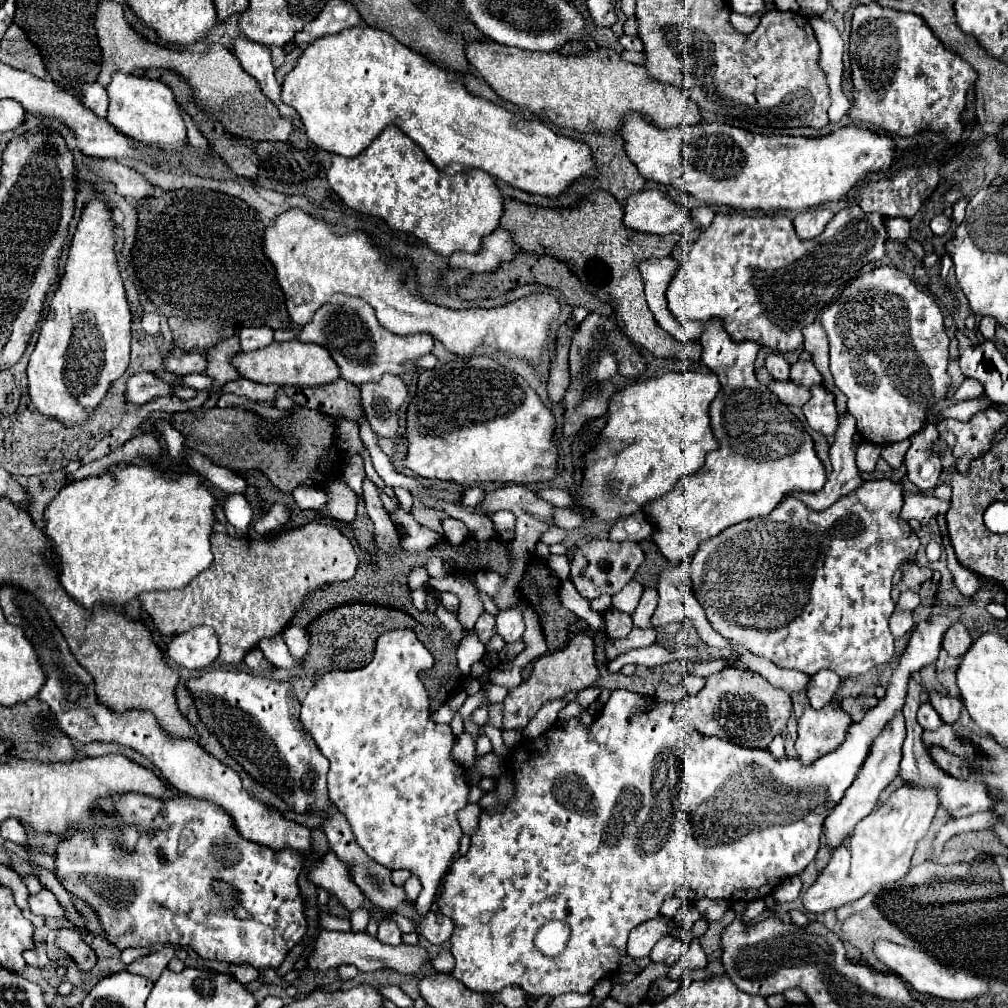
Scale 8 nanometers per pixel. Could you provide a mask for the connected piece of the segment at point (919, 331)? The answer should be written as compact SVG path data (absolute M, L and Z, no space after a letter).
M880 266L880 268L876 268L874 272L868 272L868 274L864 274L862 278L854 280L854 282L842 292L842 296L840 296L818 320L820 320L820 324L822 324L822 328L824 328L824 332L826 332L826 336L828 336L828 344L830 344L830 372L832 372L832 376L834 376L836 386L848 396L848 412L850 412L850 416L854 416L854 420L856 420L858 434L860 434L864 440L868 440L868 442L892 444L892 442L906 440L906 438L910 438L914 432L922 430L924 424L926 424L926 410L928 410L934 402L946 398L946 392L948 392L948 388L950 388L950 384L952 384L950 378L948 378L948 372L946 372L946 370L948 370L948 356L950 356L950 354L948 354L948 336L946 336L946 330L944 330L944 316L942 316L940 308L936 306L936 302L934 302L930 296L926 296L924 292L920 292L904 272L900 272L900 270L892 268L892 266Z

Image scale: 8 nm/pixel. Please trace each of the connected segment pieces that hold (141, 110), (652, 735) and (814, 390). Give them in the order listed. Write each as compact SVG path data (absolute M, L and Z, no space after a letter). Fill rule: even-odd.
M118 70L112 74L110 84L106 86L106 94L108 94L106 120L112 126L116 126L116 130L122 130L124 134L132 136L134 140L146 146L160 146L178 154L182 152L182 144L186 140L186 126L176 108L176 100L170 86L166 86L160 80L150 80L146 76L126 74Z
M940 606L940 610L936 614L932 614L932 618L918 622L914 626L914 630L910 632L906 650L898 658L898 666L892 672L890 684L886 688L886 696L882 700L878 700L878 704L872 710L868 710L866 716L858 724L850 726L840 748L818 758L818 762L812 762L810 766L802 766L796 758L788 758L788 756L784 756L782 760L774 760L768 750L742 748L742 746L734 746L732 742L722 740L722 738L702 736L692 726L676 720L674 704L666 704L666 702L650 704L648 696L642 696L642 694L636 694L630 690L614 690L612 696L608 698L608 702L604 704L602 714L594 720L590 730L584 730L580 726L578 718L574 718L566 726L550 728L538 740L524 742L518 748L514 748L512 756L508 758L508 766L516 774L514 800L504 808L504 812L498 812L498 814L486 814L484 812L482 814L478 832L472 836L472 846L470 846L468 854L462 858L456 858L452 862L452 866L444 878L444 884L442 884L444 890L438 898L440 912L444 916L452 918L456 924L454 934L450 938L452 954L456 960L456 968L454 968L452 976L458 978L460 982L464 982L474 992L498 992L504 986L520 986L532 998L540 998L540 996L554 998L554 996L562 996L568 992L588 994L598 982L616 974L618 966L628 958L626 940L628 940L630 930L636 928L638 924L646 922L646 920L656 918L658 910L662 906L662 900L666 896L680 896L686 904L692 904L694 900L704 898L704 896L712 898L712 900L732 900L732 902L746 900L746 902L750 902L750 900L758 900L758 898L768 896L780 884L780 880L802 872L814 860L814 856L820 848L822 822L826 820L826 814L830 814L830 806L834 806L834 802L838 802L842 798L846 788L850 788L850 784L854 782L858 770L862 768L874 740L882 734L882 730L888 726L888 722L894 720L902 712L902 708L906 704L910 678L916 672L920 672L924 666L930 666L938 660L938 654L942 650L942 638L946 634L946 630L952 624L956 624L960 616L962 616L962 606ZM584 786L590 792L590 798L584 798ZM549 920L562 921L570 928L570 940L568 940L564 952L558 956L542 956L542 952L534 944L534 936Z
M822 384L812 386L810 394L812 394L810 400L802 406L802 412L808 420L808 424L824 436L834 434L838 428L838 414L836 414L836 406L834 406L834 396Z

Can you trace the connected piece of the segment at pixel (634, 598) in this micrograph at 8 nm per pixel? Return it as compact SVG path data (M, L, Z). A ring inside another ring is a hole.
M636 580L628 582L620 592L616 592L612 596L612 606L618 608L620 612L626 612L626 614L634 614L636 610L636 604L640 600L640 594L642 594L642 584L638 584Z

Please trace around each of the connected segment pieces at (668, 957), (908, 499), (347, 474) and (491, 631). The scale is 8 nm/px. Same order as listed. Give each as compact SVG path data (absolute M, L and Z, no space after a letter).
M666 934L656 942L654 950L650 952L650 958L654 962L668 962L670 966L674 966L680 960L684 950L686 950L686 944L678 936Z
M910 494L904 496L904 508L902 508L902 518L910 520L916 518L920 524L926 524L930 518L938 514L946 514L950 510L950 502L926 496L926 494Z
M352 456L346 460L346 466L342 468L342 476L344 476L344 482L354 490L354 494L358 498L362 498L362 482L366 478L366 472L364 472L364 460L362 456Z
M484 612L476 622L476 632L482 638L482 643L486 645L496 634L496 618L492 614Z

